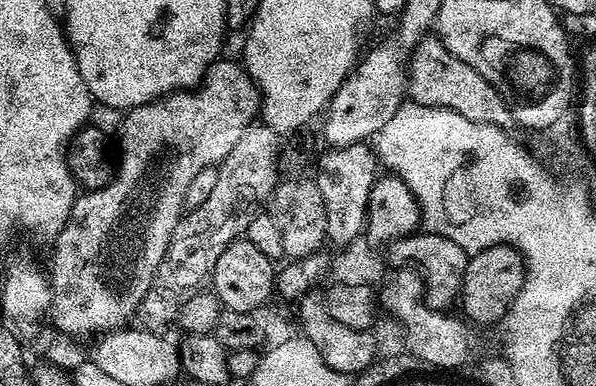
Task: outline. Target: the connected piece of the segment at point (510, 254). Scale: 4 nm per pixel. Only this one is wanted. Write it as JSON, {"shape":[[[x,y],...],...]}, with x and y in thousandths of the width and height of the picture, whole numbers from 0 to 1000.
{"shape":[[[852,632],[822,637],[807,653],[787,661],[782,715],[768,769],[770,795],[779,795],[777,816],[794,842],[832,839],[854,816],[869,751],[879,738],[879,668],[872,650]]]}

